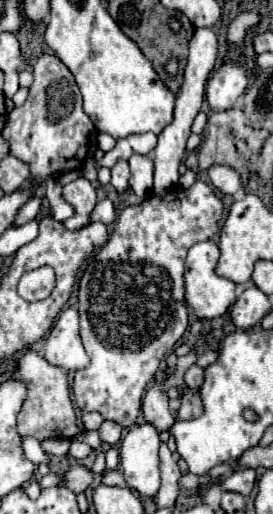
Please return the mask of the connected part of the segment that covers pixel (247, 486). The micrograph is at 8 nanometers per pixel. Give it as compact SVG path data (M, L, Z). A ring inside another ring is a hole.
M241 468L237 472L233 472L231 476L223 478L221 482L221 490L227 490L227 492L237 492L237 494L243 494L243 496L249 496L249 492L253 490L255 486L255 470L253 468Z

